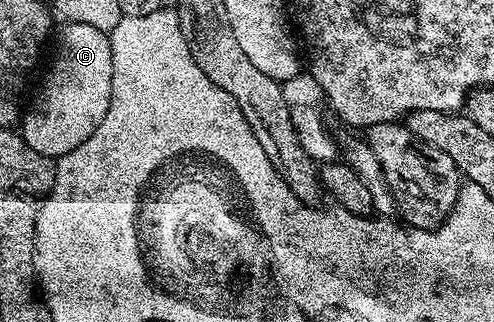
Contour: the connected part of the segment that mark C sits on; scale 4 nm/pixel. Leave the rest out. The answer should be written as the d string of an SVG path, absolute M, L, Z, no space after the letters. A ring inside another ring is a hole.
M64 23L63 33L59 36L59 45L55 48L55 61L39 88L39 97L31 104L31 109L24 111L21 116L21 135L24 142L33 146L37 154L48 158L58 158L69 154L69 150L77 150L93 130L105 118L105 110L109 110L111 101L111 86L113 84L113 56L111 54L110 35L93 26Z

